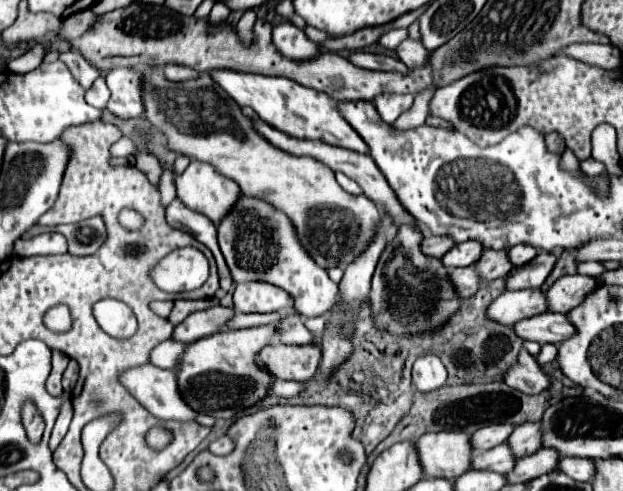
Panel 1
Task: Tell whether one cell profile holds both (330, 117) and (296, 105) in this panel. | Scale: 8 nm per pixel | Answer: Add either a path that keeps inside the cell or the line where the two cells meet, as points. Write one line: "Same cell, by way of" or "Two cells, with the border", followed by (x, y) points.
Same cell, by way of (313, 116)

